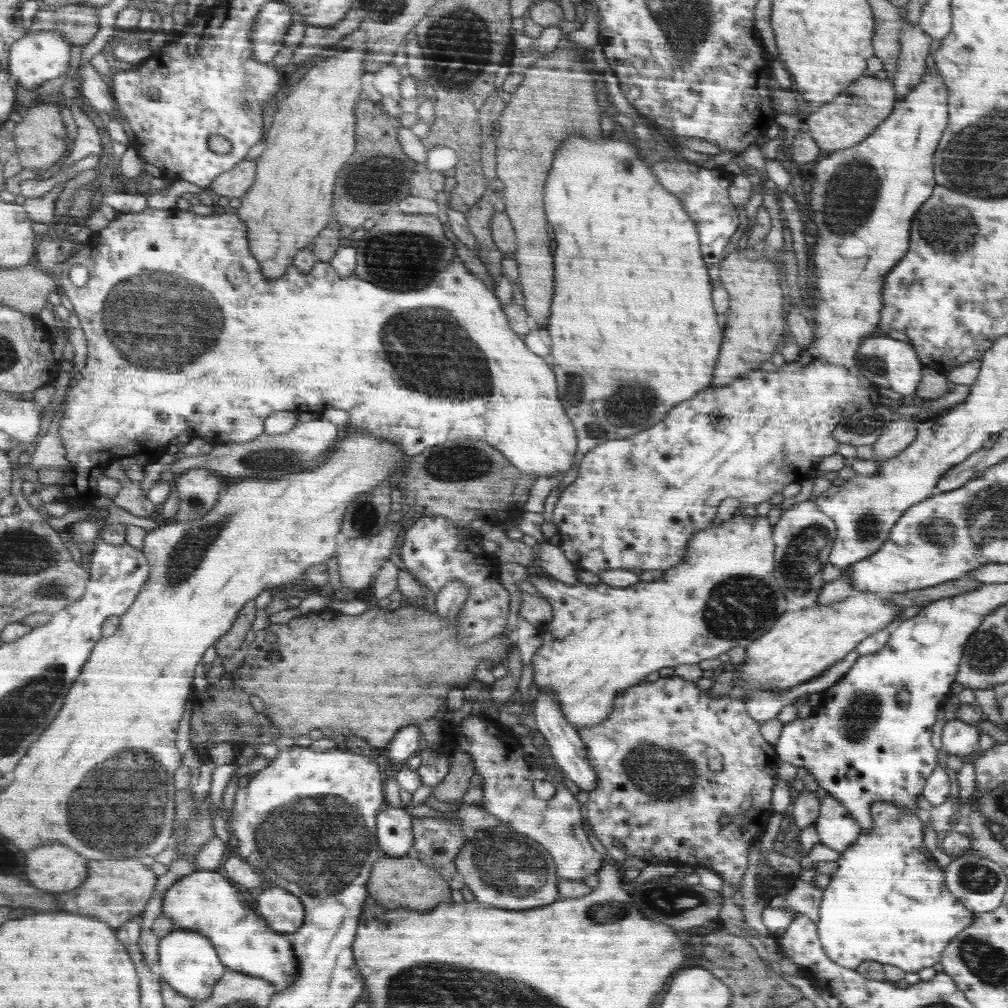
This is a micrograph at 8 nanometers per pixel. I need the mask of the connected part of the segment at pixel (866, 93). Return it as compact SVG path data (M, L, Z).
M864 75L855 82L856 84L852 84L852 88L846 88L848 92L844 92L844 96L840 96L840 100L832 100L832 104L824 104L819 107L818 111L803 120L804 128L810 132L822 152L821 157L830 155L834 151L856 146L895 110L898 96L895 94L893 82L888 78L881 80Z

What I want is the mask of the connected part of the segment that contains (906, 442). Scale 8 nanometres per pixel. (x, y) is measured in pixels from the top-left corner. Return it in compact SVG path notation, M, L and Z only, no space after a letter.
M912 419L893 420L886 426L879 439L872 445L876 458L895 458L914 442L918 434L918 424Z

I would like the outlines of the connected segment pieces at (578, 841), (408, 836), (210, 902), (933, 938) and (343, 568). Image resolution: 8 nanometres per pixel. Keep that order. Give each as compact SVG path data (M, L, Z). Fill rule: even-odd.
M469 715L466 718L462 718L462 721L458 724L440 720L440 725L442 725L443 738L438 752L449 755L451 752L464 750L471 755L475 765L475 774L484 779L482 783L484 790L482 802L487 813L497 817L500 822L505 823L515 832L529 836L532 840L547 848L547 851L551 853L558 865L558 873L561 877L568 880L582 880L599 872L600 868L604 866L603 850L594 841L594 836L585 831L586 807L580 804L580 800L576 800L577 790L573 785L568 781L557 784L554 778L541 767L540 760L533 756L532 752L524 752L524 744L520 743L520 738L500 722L486 719L482 715ZM535 780L545 780L557 785L556 794L551 800L537 798L533 790Z
M389 806L379 815L379 844L385 856L400 858L412 853L415 844L415 834L413 827L413 817L407 812L406 808L394 808Z
M199 870L186 876L175 884L164 900L164 915L176 921L176 929L188 929L204 933L211 937L219 949L220 957L234 971L240 971L250 976L258 976L262 980L276 984L276 993L286 990L295 982L299 974L298 960L295 957L293 933L281 933L275 929L270 930L267 920L260 918L246 902L242 902L242 894L237 883L232 881L222 870Z
M882 801L872 802L870 814L871 832L860 834L856 842L841 853L838 869L823 889L818 907L818 936L829 959L844 968L855 969L864 960L876 960L906 972L918 972L940 962L946 944L975 922L976 913L948 891L945 871L924 845L926 819L921 810L916 808L911 812L894 801Z
M388 522L370 538L343 539L335 557L342 587L358 591L372 583L375 574L388 561L400 530L400 523Z

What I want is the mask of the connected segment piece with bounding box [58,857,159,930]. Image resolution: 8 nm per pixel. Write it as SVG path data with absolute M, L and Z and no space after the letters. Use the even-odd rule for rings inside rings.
M136 857L112 858L106 861L91 859L91 862L92 876L88 878L88 882L78 890L68 892L66 896L58 896L62 910L82 912L82 914L94 914L94 910L98 914L100 910L100 916L108 920L116 930L131 923L147 911L148 904L159 887L159 876L152 868L142 864ZM82 896L90 896L96 902L88 900L84 906L84 902L78 902L78 898Z

